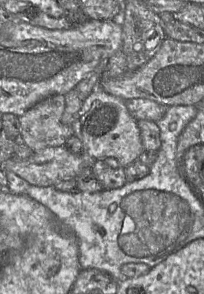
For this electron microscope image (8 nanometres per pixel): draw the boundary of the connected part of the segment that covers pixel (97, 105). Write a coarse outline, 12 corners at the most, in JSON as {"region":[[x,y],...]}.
{"region":[[93,90],[72,128],[89,161],[125,168],[144,148],[125,101]]}

